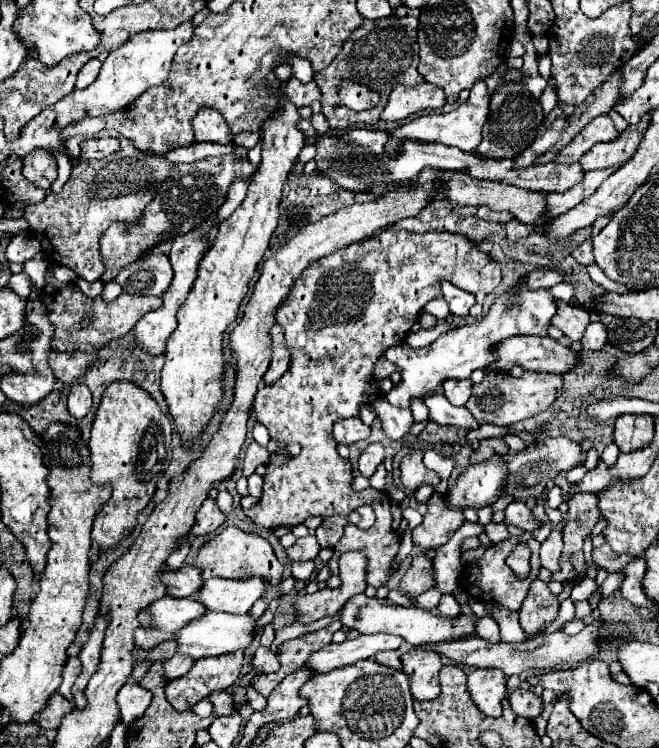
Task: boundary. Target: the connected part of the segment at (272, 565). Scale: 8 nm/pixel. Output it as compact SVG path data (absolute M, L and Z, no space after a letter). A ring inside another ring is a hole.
M227 526L217 536L209 538L199 548L199 554L195 558L195 566L201 570L203 580L207 580L211 576L231 578L231 580L243 580L243 578L249 578L249 576L259 576L269 586L277 586L281 582L281 574L283 574L283 566L275 558L271 544L263 536L243 532L235 526Z

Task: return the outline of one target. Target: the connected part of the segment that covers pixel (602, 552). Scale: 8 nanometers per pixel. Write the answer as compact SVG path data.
M603 544L603 546L599 546L599 548L593 550L593 560L601 568L605 568L607 572L617 572L617 570L625 568L633 560L633 556L619 556L619 554L611 552L609 544Z

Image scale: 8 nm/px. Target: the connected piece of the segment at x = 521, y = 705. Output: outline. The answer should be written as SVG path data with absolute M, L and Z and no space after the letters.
M517 688L511 696L511 706L513 710L519 712L519 716L527 718L527 720L535 720L541 714L541 698L535 696L531 690L521 690Z

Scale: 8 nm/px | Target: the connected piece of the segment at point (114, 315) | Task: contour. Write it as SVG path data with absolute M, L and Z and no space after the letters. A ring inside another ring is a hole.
M53 264L47 268L45 274L45 286L41 290L41 304L47 310L47 316L55 328L53 332L53 340L51 340L51 348L53 350L85 350L85 352L93 352L103 348L109 340L125 336L135 322L149 310L159 308L161 298L147 298L147 296L127 296L121 294L119 298L115 298L113 302L103 302L101 298L93 300L93 308L89 310L89 298L75 286L75 282L59 282L53 276ZM91 314L91 322L89 326L83 326L83 320L87 320Z

